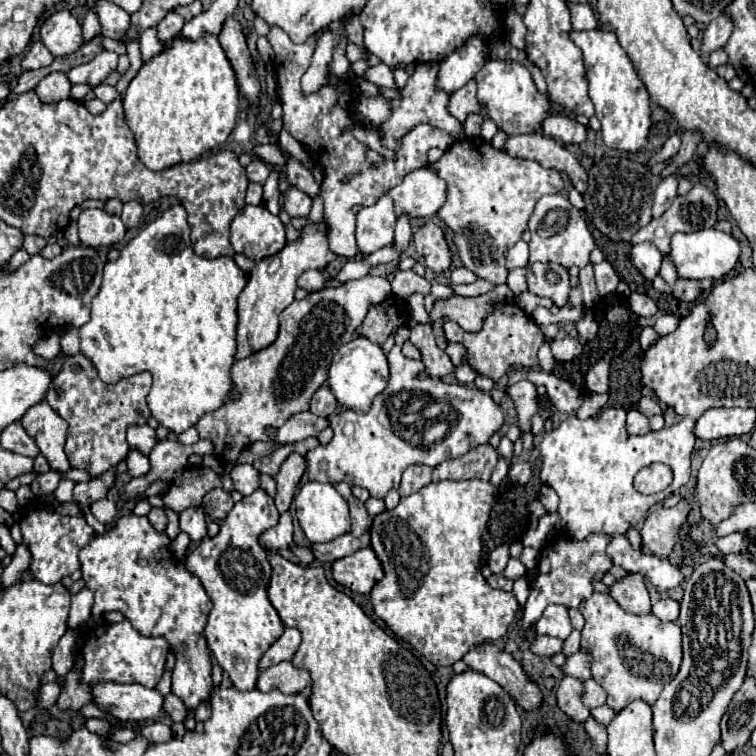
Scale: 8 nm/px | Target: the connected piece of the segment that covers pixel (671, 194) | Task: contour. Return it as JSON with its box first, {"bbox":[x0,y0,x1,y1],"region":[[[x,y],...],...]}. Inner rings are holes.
{"bbox":[653,175,677,219],"region":[[[673,175],[665,177],[655,191],[655,201],[653,201],[653,217],[655,219],[661,217],[663,211],[673,203],[675,195],[677,195],[677,179]]]}

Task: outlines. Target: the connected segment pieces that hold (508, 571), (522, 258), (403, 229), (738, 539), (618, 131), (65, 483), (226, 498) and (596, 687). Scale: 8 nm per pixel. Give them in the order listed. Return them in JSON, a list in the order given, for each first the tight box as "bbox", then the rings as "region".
[{"bbox":[503,559,527,581],"region":[[[511,559],[503,571],[503,575],[513,579],[513,581],[519,579],[519,577],[525,577],[525,573],[527,573],[527,567],[519,559]]]},{"bbox":[507,241,529,271],"region":[[[519,241],[515,243],[509,253],[507,253],[507,269],[513,271],[517,267],[525,267],[529,263],[529,249],[527,249],[527,243],[525,241]]]},{"bbox":[395,215,411,253],"region":[[[401,215],[397,217],[397,227],[395,227],[395,249],[399,253],[405,253],[411,241],[411,225],[409,225],[409,217]]]},{"bbox":[717,533,747,555],"region":[[[731,533],[727,537],[719,537],[717,539],[717,547],[727,555],[727,553],[739,553],[739,555],[747,555],[747,543],[743,541],[741,533]]]},{"bbox":[571,29,653,151],"region":[[[591,29],[591,31],[571,31],[571,39],[581,47],[587,79],[589,79],[589,97],[595,105],[595,115],[601,121],[603,143],[611,149],[621,151],[639,151],[647,145],[649,133],[653,129],[651,119],[651,99],[637,77],[627,53],[617,41],[613,31]]]},{"bbox":[54,479,73,503],"region":[[[71,479],[62,480],[59,483],[59,488],[54,491],[54,495],[56,499],[59,499],[61,503],[67,503],[67,501],[71,501],[71,497],[73,497],[73,481]]]},{"bbox":[202,489,233,521],"region":[[[215,489],[211,491],[213,497],[205,497],[203,499],[202,509],[207,515],[213,515],[215,521],[223,521],[227,517],[227,513],[231,511],[233,507],[233,501],[231,501],[231,495],[223,489]]]},{"bbox":[581,679,607,709],"region":[[[587,679],[587,681],[583,683],[583,697],[581,697],[581,699],[583,699],[585,707],[593,709],[593,707],[603,705],[603,703],[605,703],[605,697],[607,697],[607,693],[603,691],[603,687],[601,687],[597,681]]]}]

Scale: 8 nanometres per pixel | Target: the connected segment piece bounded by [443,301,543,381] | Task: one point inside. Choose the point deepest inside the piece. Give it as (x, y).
(509, 338)

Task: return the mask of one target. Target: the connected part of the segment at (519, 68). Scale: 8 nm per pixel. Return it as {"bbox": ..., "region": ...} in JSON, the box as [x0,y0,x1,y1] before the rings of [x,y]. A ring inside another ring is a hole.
{"bbox":[475,59,551,135],"region":[[[487,59],[481,71],[475,75],[475,79],[477,79],[477,97],[481,103],[487,105],[489,117],[497,123],[499,129],[507,131],[509,135],[539,131],[541,121],[547,117],[551,105],[548,96],[538,92],[531,73],[523,65],[519,65],[517,61]]]}

